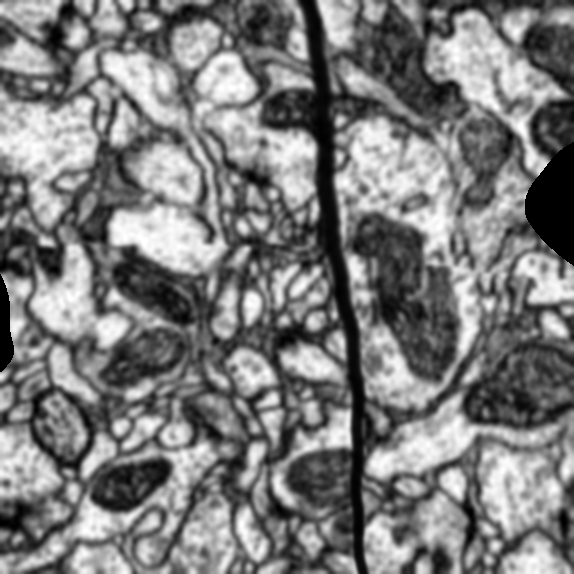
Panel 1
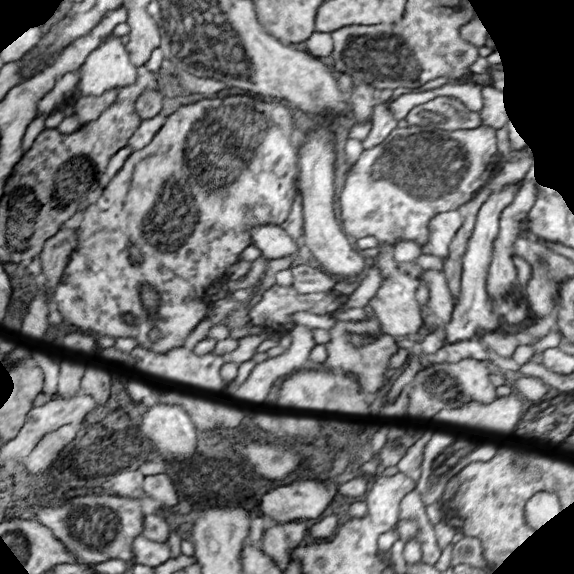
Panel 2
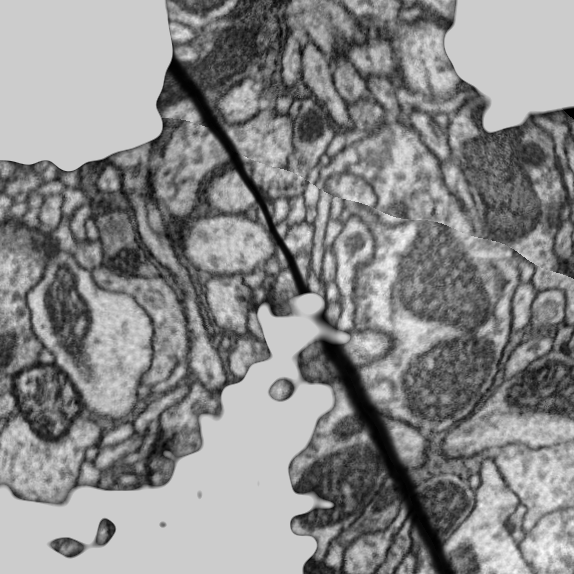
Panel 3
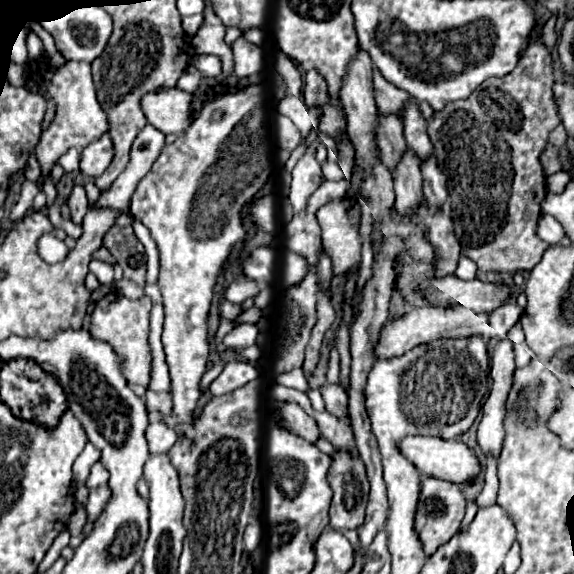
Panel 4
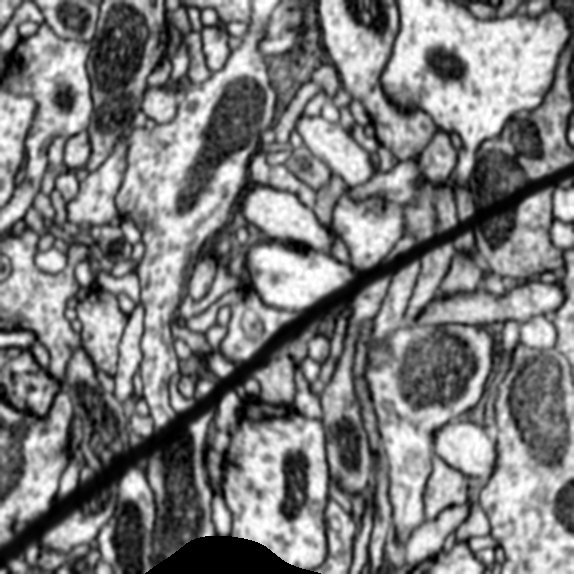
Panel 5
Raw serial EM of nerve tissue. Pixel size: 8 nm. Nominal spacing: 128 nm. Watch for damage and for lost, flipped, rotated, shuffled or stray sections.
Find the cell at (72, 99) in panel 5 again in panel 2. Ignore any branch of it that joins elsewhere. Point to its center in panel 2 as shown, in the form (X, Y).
(278, 541)

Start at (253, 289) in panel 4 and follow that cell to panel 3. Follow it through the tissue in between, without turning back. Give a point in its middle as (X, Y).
(256, 280)

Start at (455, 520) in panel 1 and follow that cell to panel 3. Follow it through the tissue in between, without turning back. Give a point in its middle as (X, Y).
(432, 511)

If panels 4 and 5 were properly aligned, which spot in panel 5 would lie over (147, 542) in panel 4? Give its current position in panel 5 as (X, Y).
(104, 504)

